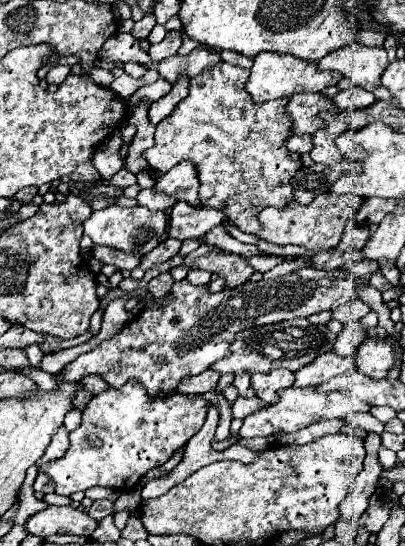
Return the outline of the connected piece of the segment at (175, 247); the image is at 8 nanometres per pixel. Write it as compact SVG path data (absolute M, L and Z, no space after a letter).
M169 237L169 239L161 241L151 253L143 255L143 265L131 271L131 279L137 279L137 281L139 281L147 269L151 269L151 267L157 265L157 263L169 261L171 257L175 257L175 255L179 253L179 249L181 249L181 241L179 241L179 239L171 239L171 237Z

